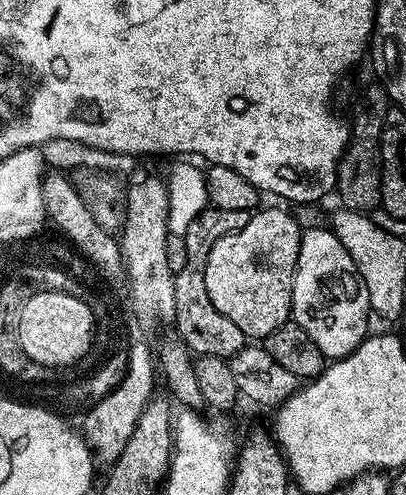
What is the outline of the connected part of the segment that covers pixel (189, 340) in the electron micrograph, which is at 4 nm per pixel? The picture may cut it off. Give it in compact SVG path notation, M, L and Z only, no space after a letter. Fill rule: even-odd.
M206 206L197 215L195 222L187 226L185 231L185 245L187 246L187 262L183 270L179 270L173 277L175 282L175 314L172 319L177 323L177 332L180 343L188 348L190 353L197 356L224 356L226 358L239 354L247 346L247 337L231 318L219 314L207 298L207 282L205 281L205 263L209 257L211 246L219 242L228 232L237 232L243 226L247 226L250 213L243 210L219 210L212 206Z

